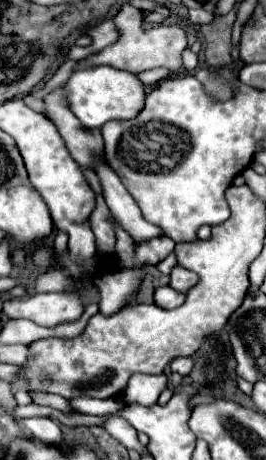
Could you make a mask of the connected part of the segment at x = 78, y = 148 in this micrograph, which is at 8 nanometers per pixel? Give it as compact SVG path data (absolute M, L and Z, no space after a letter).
M65 85L55 87L49 95L43 99L45 103L45 115L55 123L59 135L63 135L65 147L71 153L71 157L83 165L93 169L93 157L103 155L103 137L101 129L85 129L75 117L75 113L67 105L65 97Z

